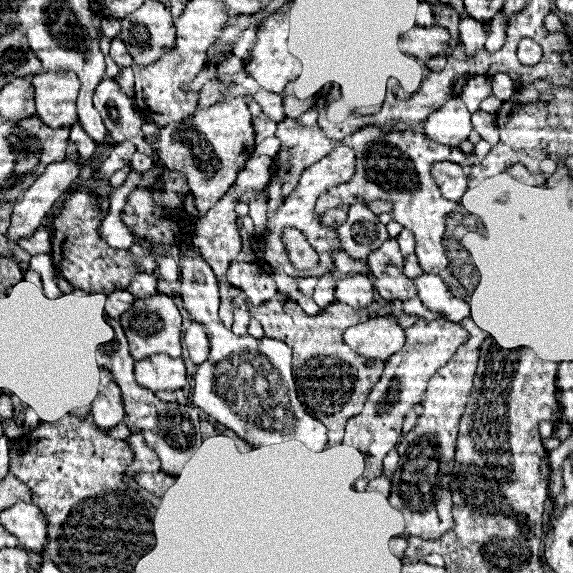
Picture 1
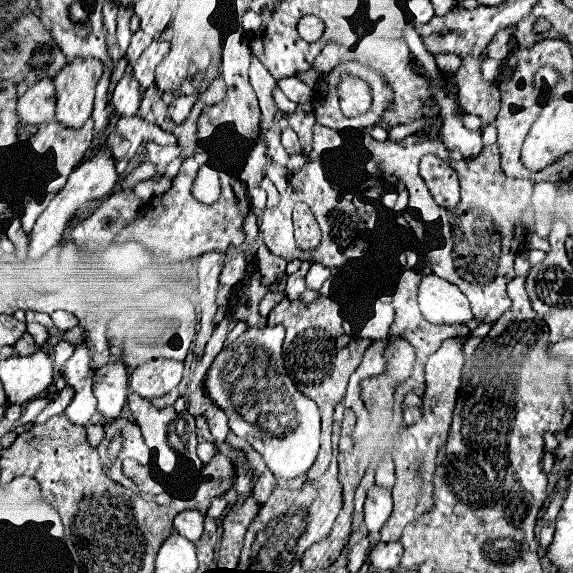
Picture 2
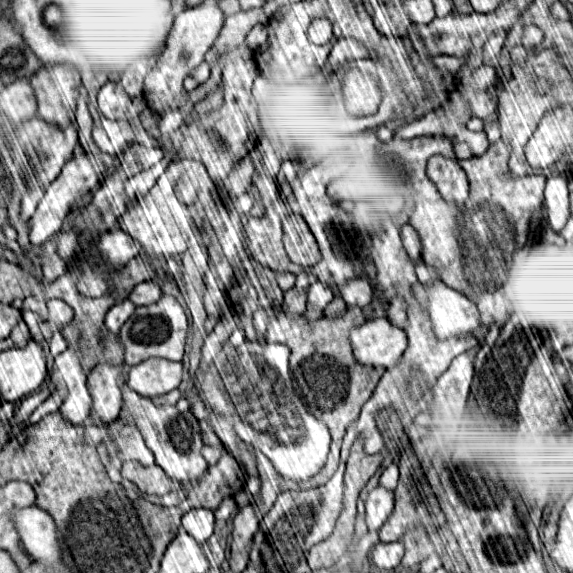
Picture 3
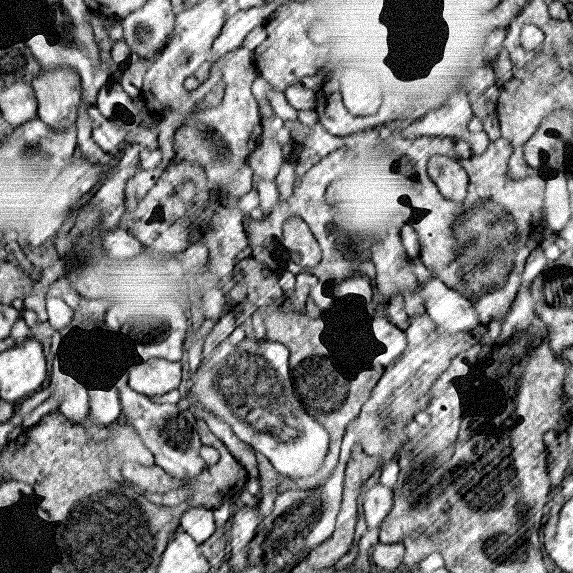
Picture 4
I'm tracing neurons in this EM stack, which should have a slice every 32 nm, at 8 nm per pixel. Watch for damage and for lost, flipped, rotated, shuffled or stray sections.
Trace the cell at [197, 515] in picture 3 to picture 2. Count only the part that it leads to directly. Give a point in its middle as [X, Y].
[190, 524]

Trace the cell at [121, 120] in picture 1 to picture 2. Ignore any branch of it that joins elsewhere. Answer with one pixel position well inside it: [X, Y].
[127, 96]

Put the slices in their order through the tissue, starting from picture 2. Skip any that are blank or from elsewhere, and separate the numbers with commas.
2, 3, 4, 1

